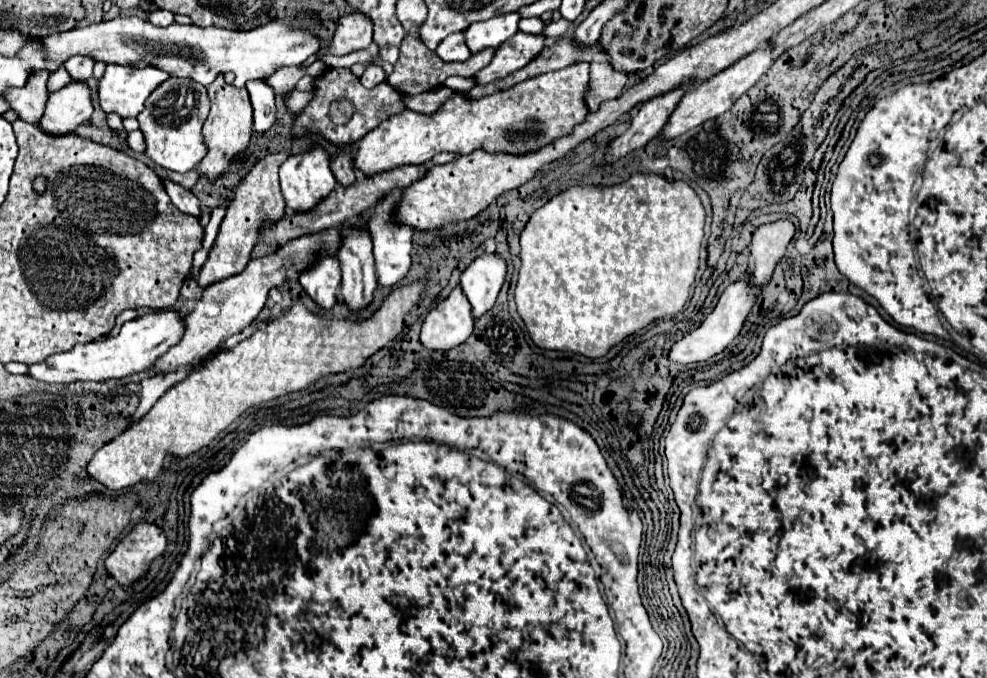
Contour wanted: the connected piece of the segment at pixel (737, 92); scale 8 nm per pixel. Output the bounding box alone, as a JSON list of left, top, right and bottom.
[661,45,777,141]

